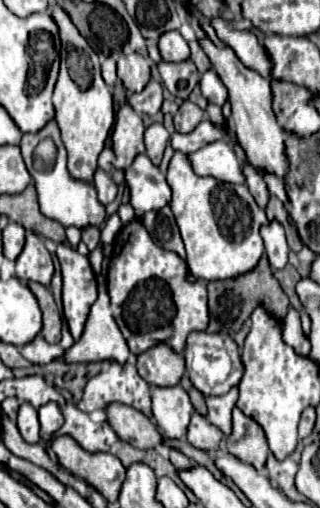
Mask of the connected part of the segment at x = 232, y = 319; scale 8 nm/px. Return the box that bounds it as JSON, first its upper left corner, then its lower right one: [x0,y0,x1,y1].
[208,256,288,336]

